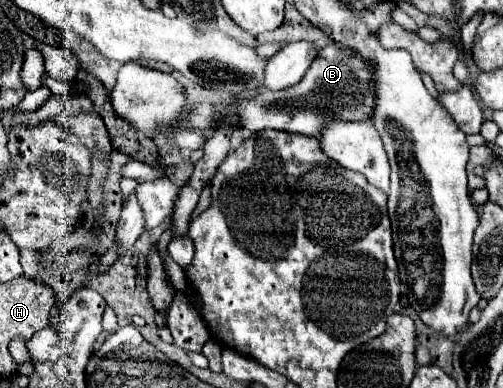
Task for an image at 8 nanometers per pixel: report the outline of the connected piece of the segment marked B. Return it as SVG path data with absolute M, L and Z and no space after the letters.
M329 42L319 48L317 60L309 66L307 74L299 84L281 92L265 92L265 96L243 98L239 106L239 128L259 132L265 128L295 132L303 136L321 136L325 124L343 122L367 122L375 110L375 70L365 64L353 50L343 48L337 42Z

